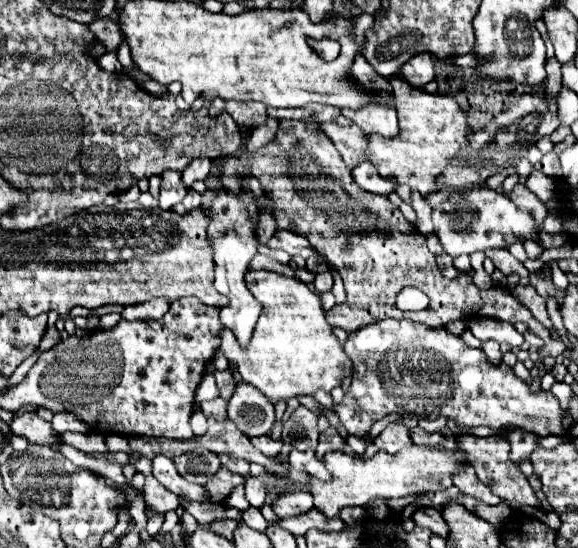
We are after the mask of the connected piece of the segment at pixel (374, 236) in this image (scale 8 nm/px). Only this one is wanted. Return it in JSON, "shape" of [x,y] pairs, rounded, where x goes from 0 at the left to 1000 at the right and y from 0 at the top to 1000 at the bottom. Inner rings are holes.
{"shape":[[[484,219],[478,252],[436,281],[436,303],[422,303],[429,307],[422,314],[446,325],[457,354],[471,365],[481,420],[509,420],[512,427],[522,427],[595,511],[602,544],[595,555],[564,569],[567,591],[612,606],[664,580],[706,580],[740,595],[768,595],[772,588],[796,584],[799,577],[830,577],[886,591],[903,584],[913,591],[915,604],[927,606],[934,617],[952,617],[953,606],[924,584],[920,569],[900,555],[882,529],[869,522],[834,529],[813,504],[803,500],[792,504],[792,511],[768,507],[754,485],[751,464],[737,453],[737,434],[720,434],[730,427],[668,358],[640,354],[640,361],[633,361],[633,350],[616,343],[616,332],[592,296],[581,266],[547,223]],[[599,445],[606,456],[595,456]],[[702,522],[730,529],[744,544],[744,558],[730,569],[689,566],[685,536]]]}

